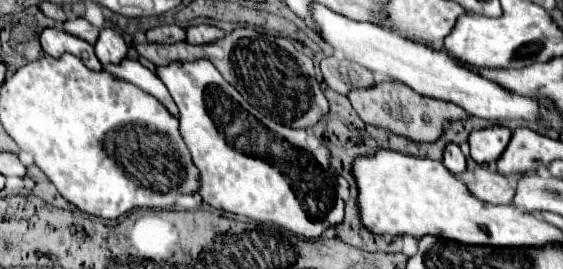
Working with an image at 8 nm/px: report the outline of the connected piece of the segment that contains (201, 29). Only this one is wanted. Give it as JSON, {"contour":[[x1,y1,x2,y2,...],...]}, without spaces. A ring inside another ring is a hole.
{"contour":[[208,24,190,26,186,32,188,32,188,36,186,36,188,44,208,44,208,42,214,42,214,40,220,40,226,36,226,32,222,28,208,26]]}

